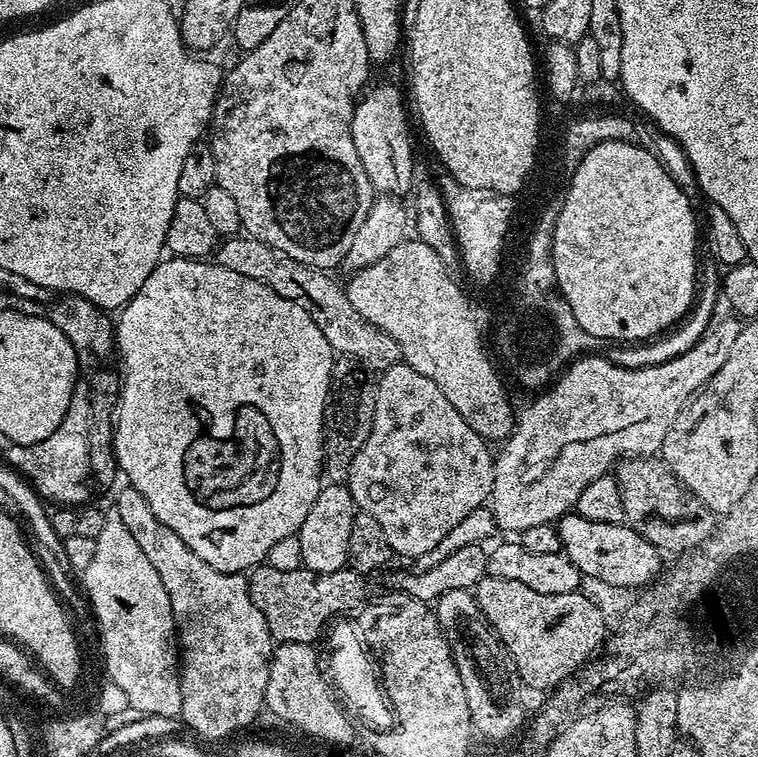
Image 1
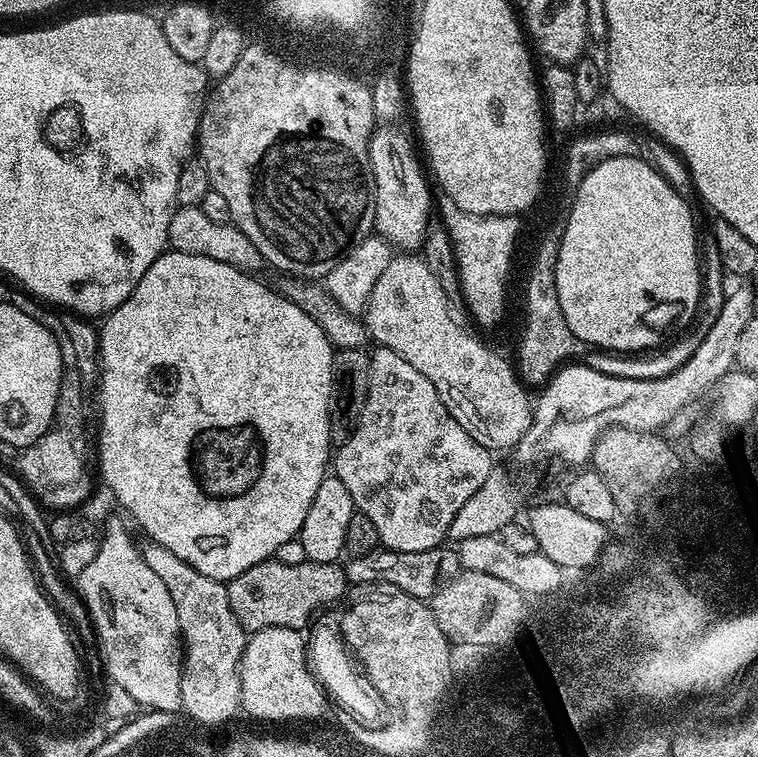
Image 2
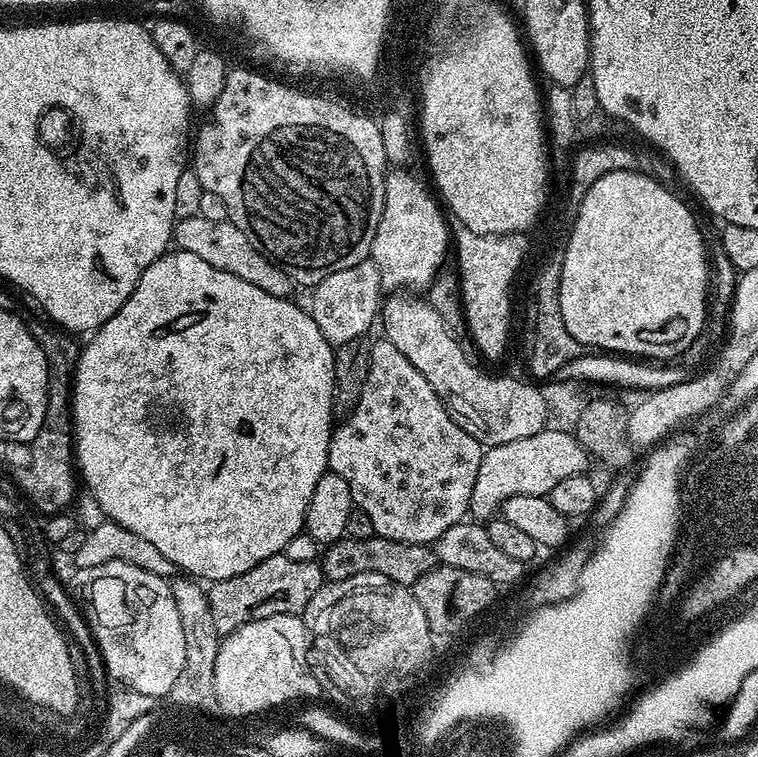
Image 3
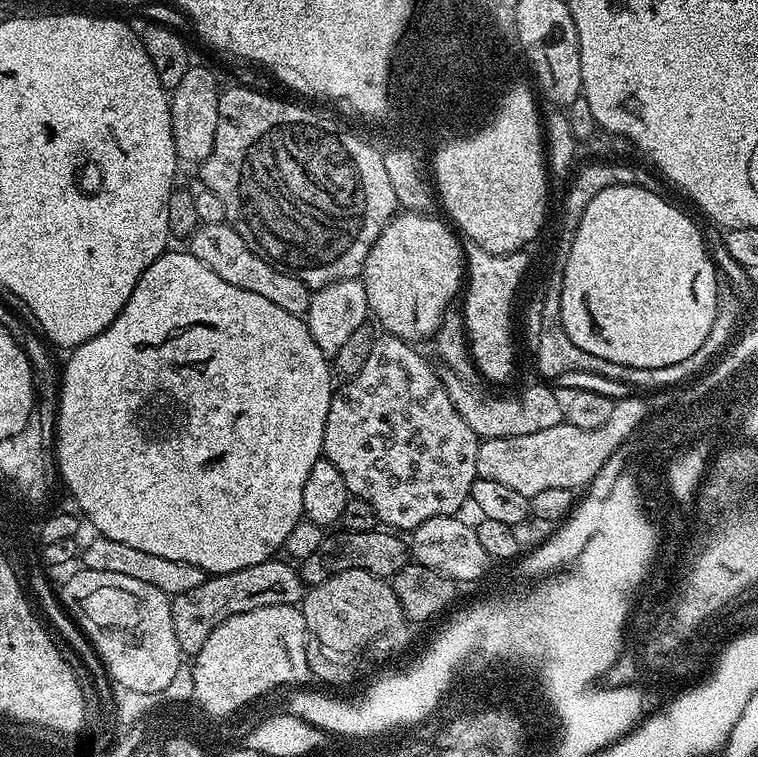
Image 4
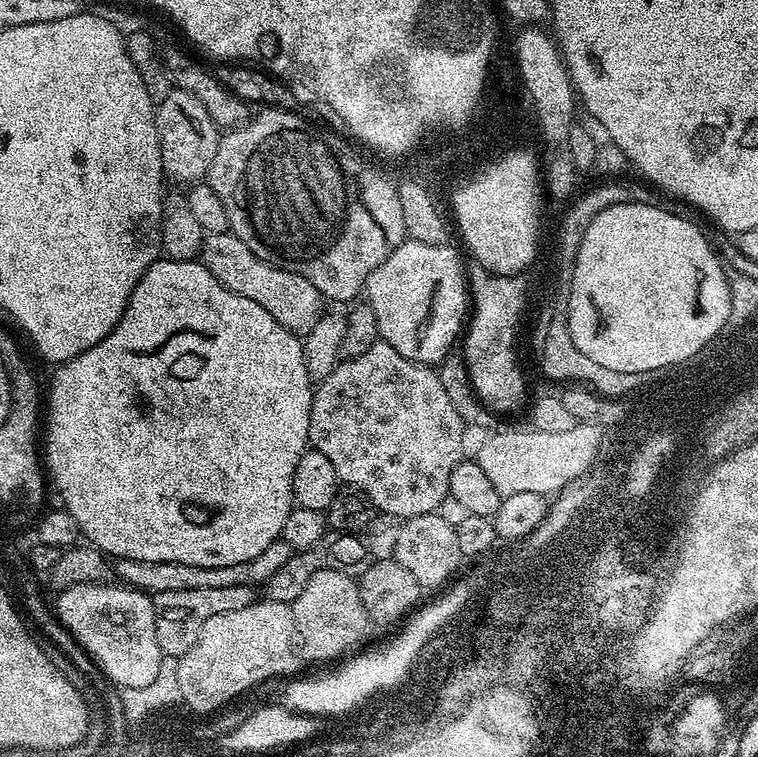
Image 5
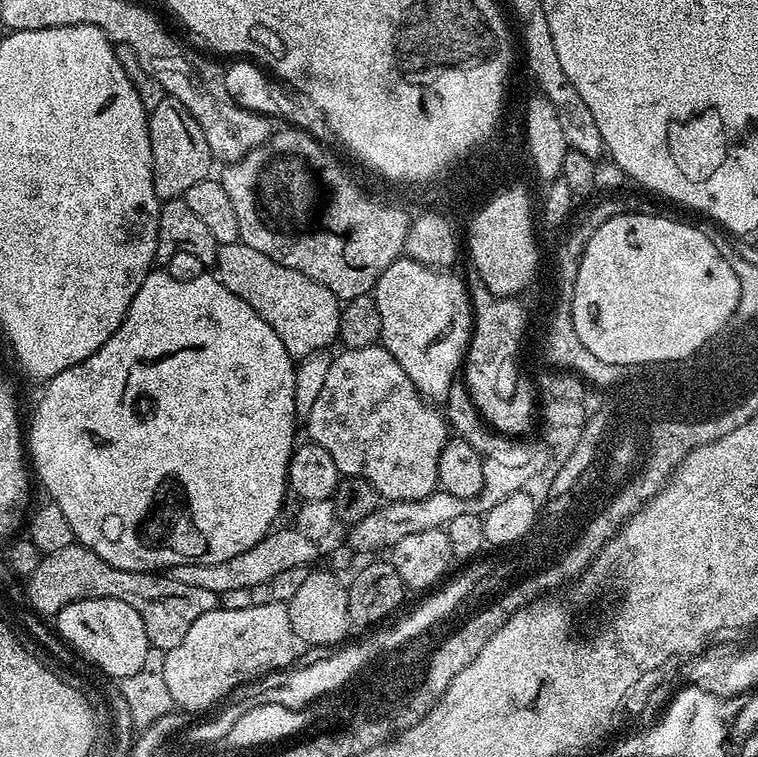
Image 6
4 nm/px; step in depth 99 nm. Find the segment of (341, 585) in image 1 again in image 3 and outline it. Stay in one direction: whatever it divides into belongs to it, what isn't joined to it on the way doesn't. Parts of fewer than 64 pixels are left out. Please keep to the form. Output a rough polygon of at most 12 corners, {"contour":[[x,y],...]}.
{"contour":[[282,554],[207,589],[217,633],[300,616],[324,583]]}

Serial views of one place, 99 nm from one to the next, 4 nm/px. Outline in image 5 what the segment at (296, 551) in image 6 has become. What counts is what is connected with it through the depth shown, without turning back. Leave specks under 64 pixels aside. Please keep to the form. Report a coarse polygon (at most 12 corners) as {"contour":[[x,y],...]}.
{"contour":[[278,539],[238,566],[116,560],[130,588],[210,590],[263,586],[292,557]]}

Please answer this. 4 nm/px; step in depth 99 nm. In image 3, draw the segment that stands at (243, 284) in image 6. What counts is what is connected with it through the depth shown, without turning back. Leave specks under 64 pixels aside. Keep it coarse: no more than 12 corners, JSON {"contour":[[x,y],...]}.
{"contour":[[177,219],[181,252],[289,299],[294,281],[230,221]]}

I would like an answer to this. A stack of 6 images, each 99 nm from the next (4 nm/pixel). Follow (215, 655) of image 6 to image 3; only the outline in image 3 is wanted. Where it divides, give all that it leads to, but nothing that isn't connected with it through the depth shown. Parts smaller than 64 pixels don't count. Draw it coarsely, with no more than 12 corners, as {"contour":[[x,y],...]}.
{"contour":[[290,614],[221,639],[210,679],[225,717],[316,693],[308,627]]}

